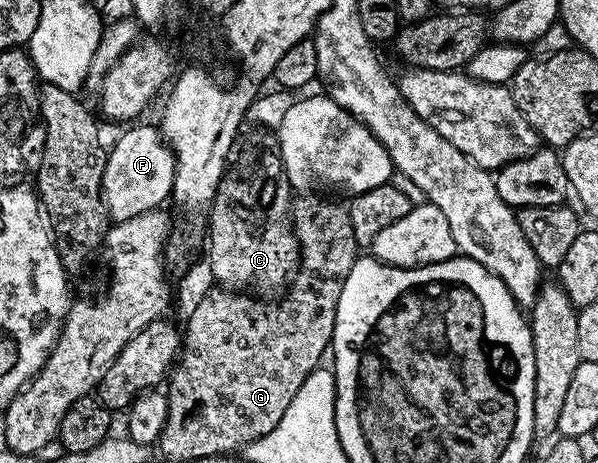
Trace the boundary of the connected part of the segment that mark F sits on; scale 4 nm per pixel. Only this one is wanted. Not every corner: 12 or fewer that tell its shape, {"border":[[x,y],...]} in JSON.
{"border":[[156,126],[108,148],[101,196],[122,223],[172,196],[173,150]]}

